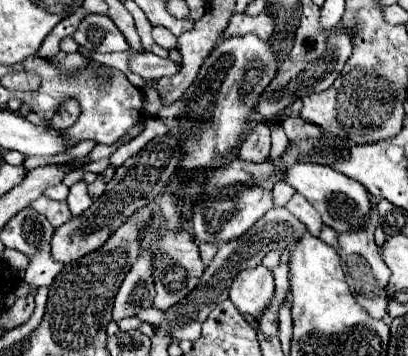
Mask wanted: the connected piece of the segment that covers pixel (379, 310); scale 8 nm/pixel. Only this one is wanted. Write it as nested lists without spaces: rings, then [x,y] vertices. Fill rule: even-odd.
[[[370,195],[372,206],[372,218],[370,224],[358,232],[346,232],[346,234],[338,234],[338,242],[340,242],[340,258],[342,258],[342,266],[344,266],[344,274],[346,274],[346,282],[350,286],[350,292],[354,294],[356,302],[376,320],[384,320],[388,324],[390,316],[388,316],[388,296],[386,296],[386,286],[388,286],[388,278],[390,278],[390,268],[384,264],[378,246],[374,242],[374,228],[378,224],[377,201]]]

